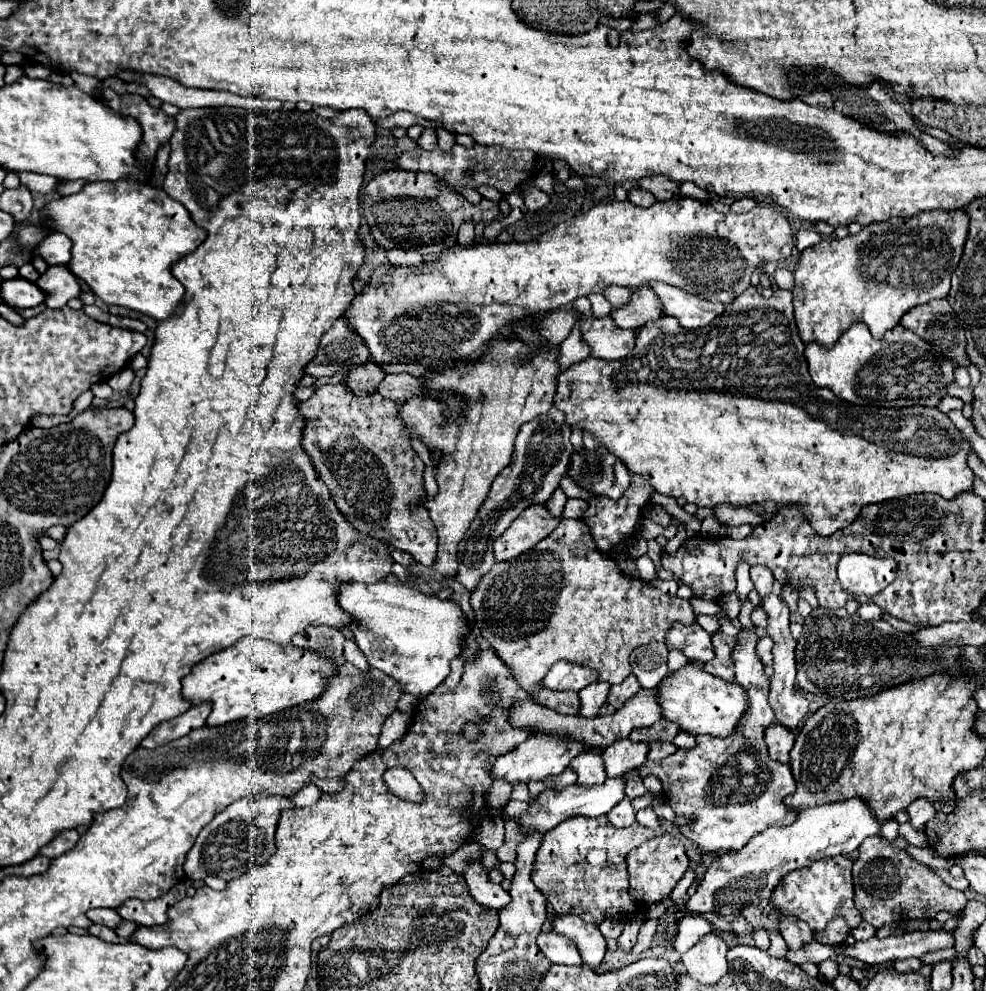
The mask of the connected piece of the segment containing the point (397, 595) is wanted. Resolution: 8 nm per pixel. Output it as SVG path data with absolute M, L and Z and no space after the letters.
M401 582L345 584L337 598L341 608L355 618L349 630L355 634L355 644L365 654L369 666L391 676L403 692L425 698L447 678L449 662L461 652L461 636L469 630L457 604L425 596L415 586Z

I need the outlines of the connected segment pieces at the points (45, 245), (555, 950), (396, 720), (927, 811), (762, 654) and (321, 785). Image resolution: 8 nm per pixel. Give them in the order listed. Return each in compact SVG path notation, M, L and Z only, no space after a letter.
M55 232L47 236L37 248L33 248L31 258L39 256L47 262L47 266L65 266L71 260L71 240L63 232Z
M541 932L537 936L537 946L541 952L553 962L553 964L567 964L567 966L579 966L581 956L577 952L577 946L567 940L565 936L557 932Z
M393 712L385 724L383 724L383 730L381 730L381 736L379 736L379 748L389 748L395 740L403 738L409 730L409 714L403 714L403 712Z
M915 800L915 802L907 808L907 814L909 814L909 824L911 824L915 830L923 830L925 822L935 816L935 806L929 804L929 800Z
M763 636L759 642L757 642L757 656L759 660L763 662L763 666L769 666L773 664L773 654L771 654L771 646L773 640L769 640L769 636Z
M311 777L311 783L315 784L324 793L336 793L343 789L344 781L342 778L320 779Z

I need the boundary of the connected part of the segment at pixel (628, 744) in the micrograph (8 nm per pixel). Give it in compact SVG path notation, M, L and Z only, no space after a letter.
M619 740L617 744L611 744L603 750L605 770L609 778L623 776L629 770L639 768L647 760L649 744L645 742L631 742L631 740Z

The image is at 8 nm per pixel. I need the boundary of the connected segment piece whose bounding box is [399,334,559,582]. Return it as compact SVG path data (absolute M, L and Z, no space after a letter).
M499 334L499 336L495 336L495 338L489 342L489 348L485 350L481 362L477 362L477 364L473 364L473 366L469 366L469 364L467 364L467 366L465 366L465 364L459 364L459 366L455 366L455 368L447 368L447 370L441 370L441 372L431 372L429 376L423 378L425 388L431 390L431 392L433 392L433 390L449 390L449 392L459 392L459 394L463 394L465 398L469 398L467 404L465 404L465 414L467 414L467 416L461 420L461 424L447 424L445 418L443 418L443 410L445 410L445 406L443 406L441 402L435 402L433 398L411 398L411 400L405 402L405 406L401 406L399 416L405 420L405 426L407 426L407 430L411 432L411 436L413 436L413 434L421 436L421 440L423 440L427 446L429 446L429 444L433 444L433 446L441 446L441 450L443 450L443 454L445 454L445 456L443 456L443 462L441 462L441 470L437 470L437 474L435 474L435 480L437 480L437 484L439 484L439 492L437 492L435 498L425 498L425 508L429 510L431 520L433 520L433 524L435 524L435 528L437 528L437 532L439 532L439 552L437 552L437 560L435 560L435 564L429 566L429 568L425 568L425 566L421 566L421 564L417 564L417 562L411 566L411 570L417 572L421 580L425 580L425 582L443 582L447 576L457 574L457 544L463 540L463 536L465 536L465 532L467 532L467 528L469 528L473 516L477 514L477 508L481 506L481 500L485 500L485 496L489 494L489 488L491 488L495 476L505 468L505 464L509 464L511 454L513 454L513 442L515 442L515 436L517 436L521 424L533 420L537 414L547 412L547 410L553 406L555 380L557 380L557 374L559 374L557 354L559 354L559 348L557 348L557 352L541 352L541 356L533 356L531 360L525 360L525 356L529 356L529 348L525 348L525 346L521 344L521 340L513 340L513 338L505 336L505 334Z

